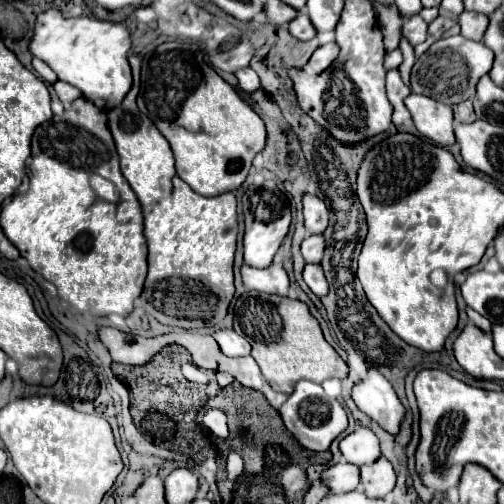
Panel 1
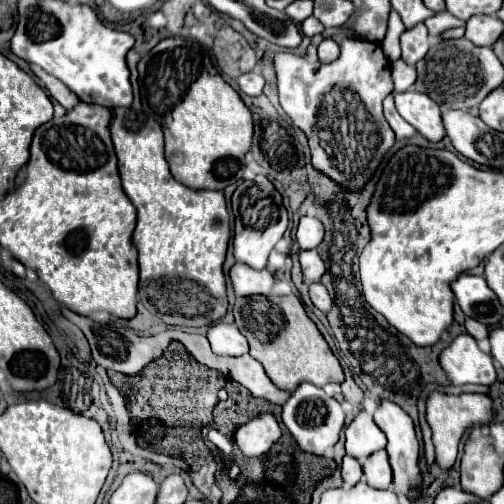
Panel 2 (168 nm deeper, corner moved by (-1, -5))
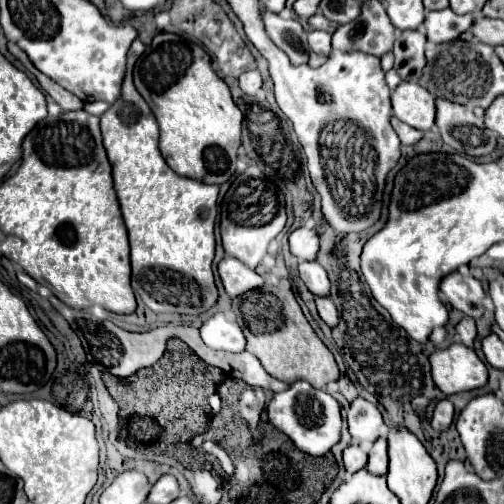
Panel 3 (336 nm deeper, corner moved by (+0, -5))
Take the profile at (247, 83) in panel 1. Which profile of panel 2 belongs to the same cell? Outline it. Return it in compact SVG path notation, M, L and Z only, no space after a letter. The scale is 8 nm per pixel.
M251 71L251 73L241 75L241 77L237 79L237 83L239 83L239 89L241 89L243 93L251 95L251 97L261 95L261 93L263 93L263 87L265 87L265 79L263 79L263 75L257 73L257 71Z

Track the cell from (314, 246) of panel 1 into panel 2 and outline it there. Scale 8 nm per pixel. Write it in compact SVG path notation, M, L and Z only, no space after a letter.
M309 249L309 251L301 251L301 269L303 269L303 275L309 283L313 281L319 281L321 275L325 273L325 263L323 259L319 257L319 253L315 249Z

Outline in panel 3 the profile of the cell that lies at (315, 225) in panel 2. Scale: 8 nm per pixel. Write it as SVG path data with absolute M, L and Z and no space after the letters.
M300 227L290 233L290 253L300 261L314 261L318 253L318 233L308 227Z

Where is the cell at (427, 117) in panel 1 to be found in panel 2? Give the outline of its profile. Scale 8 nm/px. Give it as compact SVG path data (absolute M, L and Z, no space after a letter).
M417 91L395 93L395 105L401 117L411 123L425 139L437 143L445 137L441 109L427 95Z

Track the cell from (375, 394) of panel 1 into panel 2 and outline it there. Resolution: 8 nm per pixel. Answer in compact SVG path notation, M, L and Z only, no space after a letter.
M383 399L375 411L375 423L377 427L387 435L387 453L389 453L389 463L393 467L393 485L397 487L399 493L403 493L405 497L413 499L417 497L417 489L421 485L421 475L419 475L419 467L417 467L417 457L419 457L419 443L417 443L417 435L415 435L415 427L413 427L413 419L393 401Z

